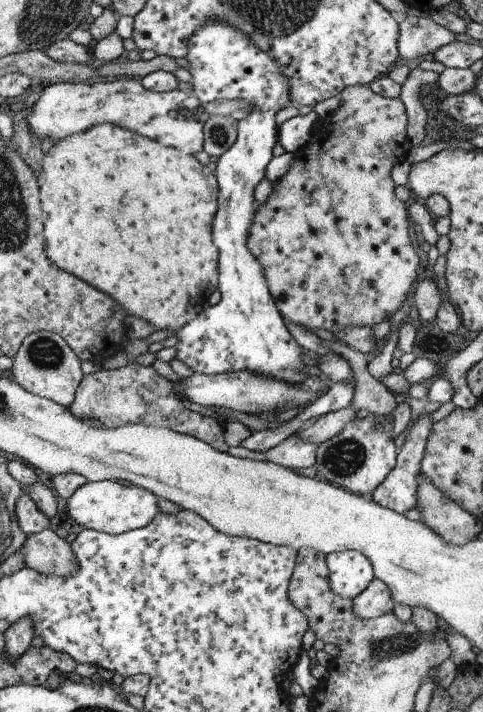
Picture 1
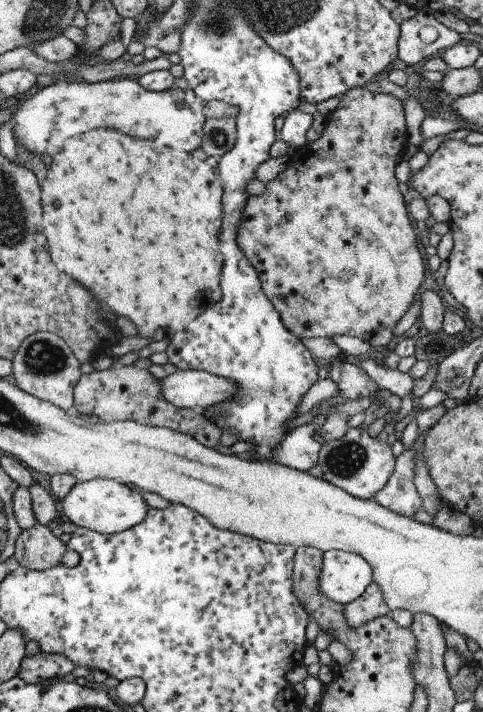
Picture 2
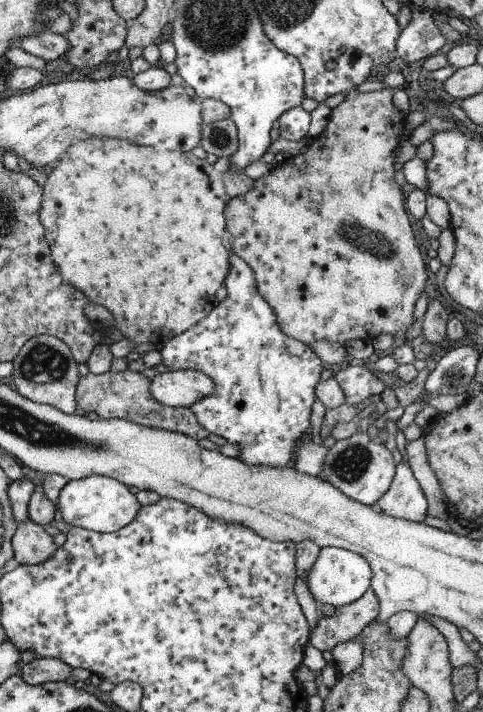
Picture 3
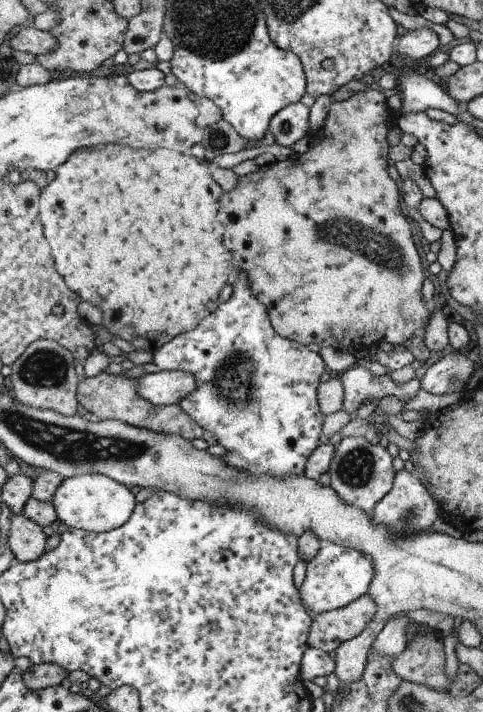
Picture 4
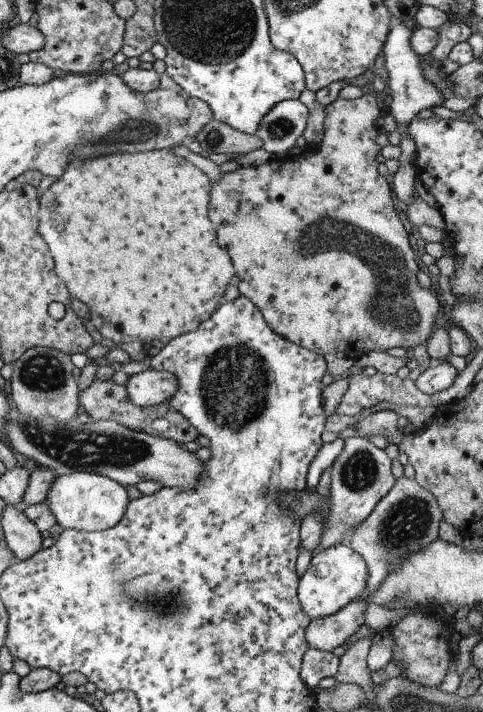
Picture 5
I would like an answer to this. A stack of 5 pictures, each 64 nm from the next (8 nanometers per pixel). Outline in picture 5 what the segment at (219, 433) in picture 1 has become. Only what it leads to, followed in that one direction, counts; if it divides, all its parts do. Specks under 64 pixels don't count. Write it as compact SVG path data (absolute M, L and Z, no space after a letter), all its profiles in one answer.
M93 378L87 388L78 391L78 401L81 408L93 421L113 420L129 430L143 432L149 436L157 436L157 438L167 438L167 440L173 440L177 444L191 442L199 436L197 430L171 406L166 403L145 407L137 406L127 397L125 386L115 384L111 378L103 381Z

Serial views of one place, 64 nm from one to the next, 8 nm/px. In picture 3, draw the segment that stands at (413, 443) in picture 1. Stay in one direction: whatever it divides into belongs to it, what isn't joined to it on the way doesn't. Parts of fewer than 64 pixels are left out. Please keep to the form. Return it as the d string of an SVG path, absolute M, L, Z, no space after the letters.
M401 461L394 466L391 484L374 506L385 516L423 523L427 516L427 500L407 462Z

